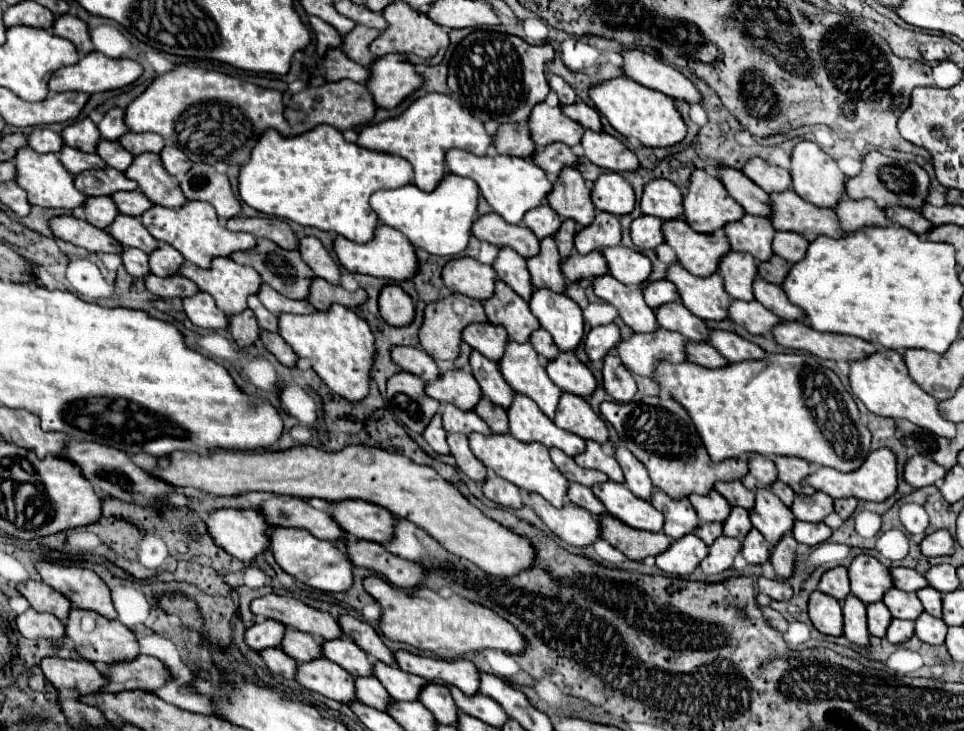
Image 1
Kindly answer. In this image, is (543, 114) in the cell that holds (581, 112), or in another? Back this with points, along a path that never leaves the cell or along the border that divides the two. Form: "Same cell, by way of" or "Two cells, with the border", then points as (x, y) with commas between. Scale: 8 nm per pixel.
Two cells, with the border (559, 107), (560, 110), (567, 117), (570, 117), (571, 119), (573, 119), (573, 121), (580, 123), (586, 130)

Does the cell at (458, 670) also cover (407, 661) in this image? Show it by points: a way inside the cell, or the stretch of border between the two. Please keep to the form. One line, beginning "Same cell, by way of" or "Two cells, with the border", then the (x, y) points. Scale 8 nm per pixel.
Same cell, by way of (433, 664)

